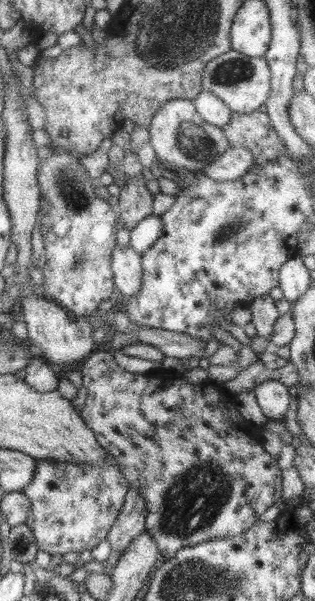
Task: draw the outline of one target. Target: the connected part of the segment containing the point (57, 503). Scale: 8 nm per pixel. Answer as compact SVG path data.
M106 452L106 464L102 466L36 460L34 478L22 490L30 499L30 516L24 523L32 529L38 550L51 555L91 550L107 538L129 488L128 480L110 452Z

